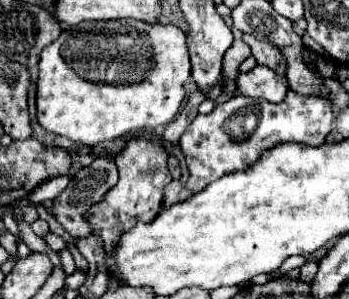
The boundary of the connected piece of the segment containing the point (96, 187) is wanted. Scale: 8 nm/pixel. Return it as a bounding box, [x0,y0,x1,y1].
[53,158,117,238]

